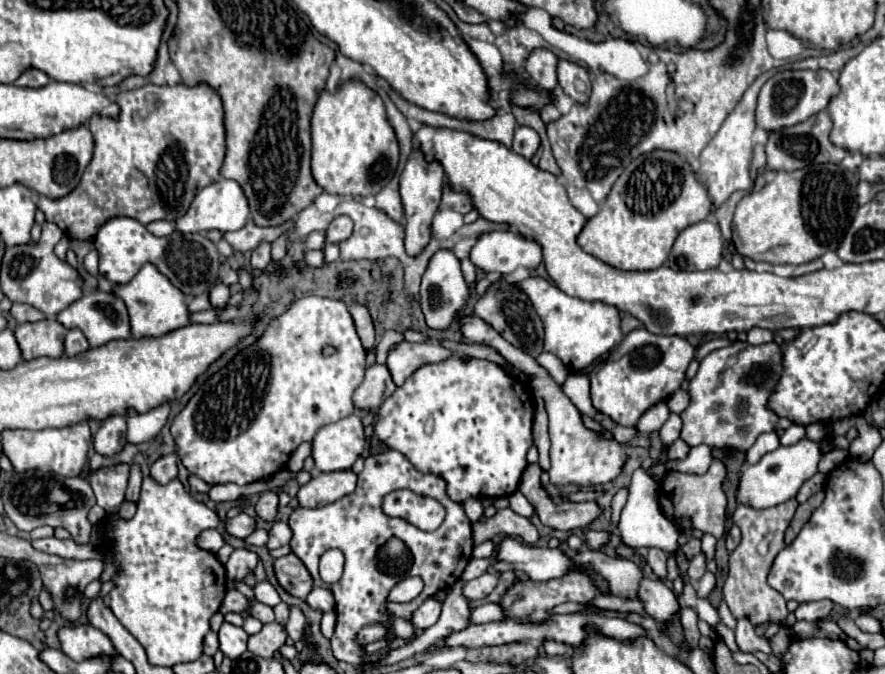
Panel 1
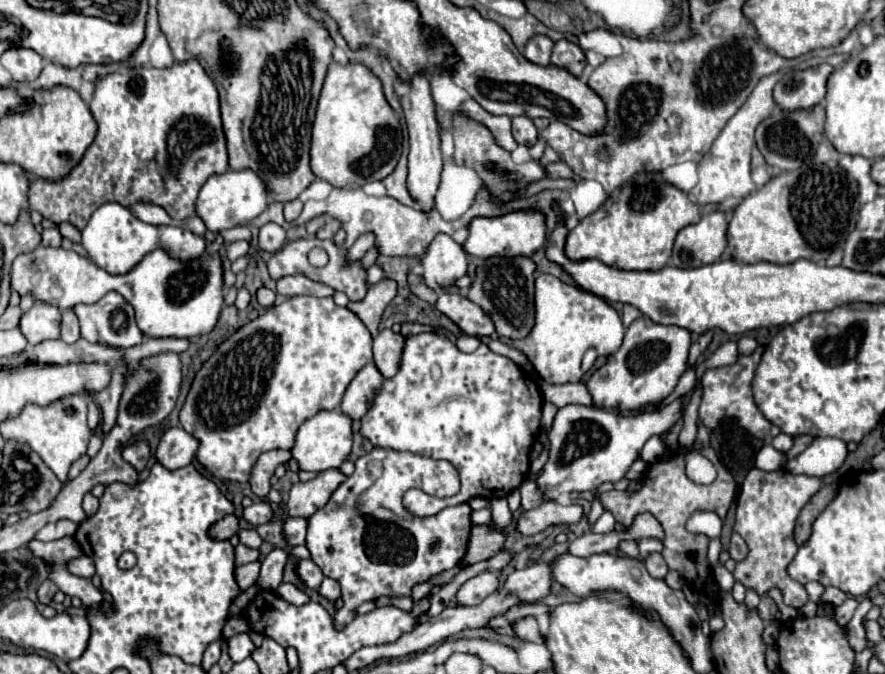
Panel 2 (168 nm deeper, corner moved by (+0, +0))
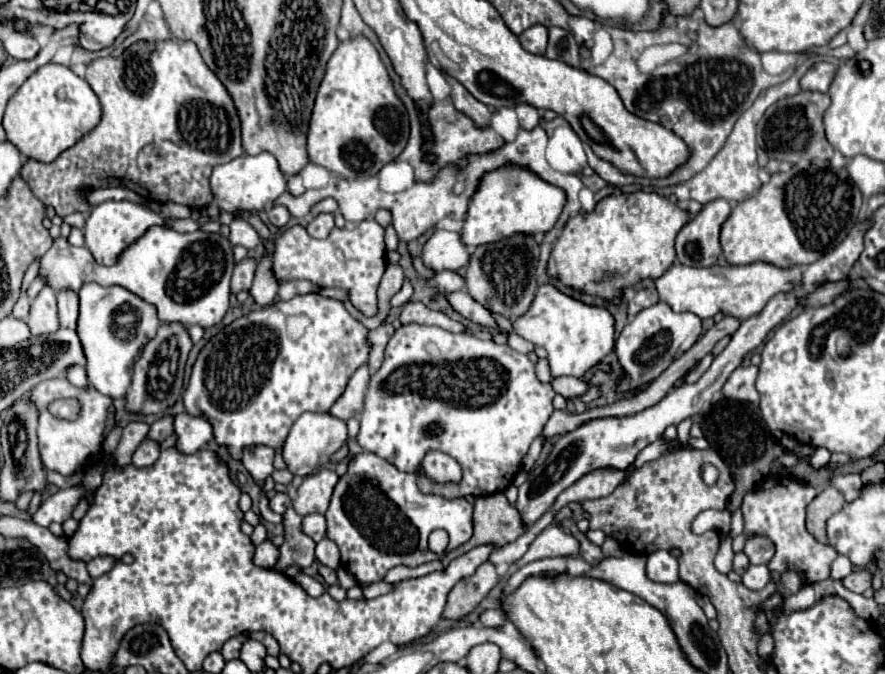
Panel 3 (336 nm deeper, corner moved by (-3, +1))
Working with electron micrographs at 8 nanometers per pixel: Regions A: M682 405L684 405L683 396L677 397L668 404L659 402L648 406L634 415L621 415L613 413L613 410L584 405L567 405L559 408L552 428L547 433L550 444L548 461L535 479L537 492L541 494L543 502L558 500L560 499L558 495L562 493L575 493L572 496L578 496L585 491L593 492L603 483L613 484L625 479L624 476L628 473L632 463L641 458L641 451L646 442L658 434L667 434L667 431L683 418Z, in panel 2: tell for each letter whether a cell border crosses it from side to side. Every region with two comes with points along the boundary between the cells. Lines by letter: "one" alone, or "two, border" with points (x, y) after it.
A: one

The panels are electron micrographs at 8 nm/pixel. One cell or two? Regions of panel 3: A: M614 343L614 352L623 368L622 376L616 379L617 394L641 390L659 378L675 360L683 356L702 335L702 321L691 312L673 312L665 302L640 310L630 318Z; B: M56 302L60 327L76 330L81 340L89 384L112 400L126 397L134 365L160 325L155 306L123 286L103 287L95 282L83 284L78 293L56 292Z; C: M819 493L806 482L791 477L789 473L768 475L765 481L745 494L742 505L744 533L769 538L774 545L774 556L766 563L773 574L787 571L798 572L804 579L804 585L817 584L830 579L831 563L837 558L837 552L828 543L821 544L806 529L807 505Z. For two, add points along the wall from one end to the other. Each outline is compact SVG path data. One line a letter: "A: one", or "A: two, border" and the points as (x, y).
A: one
B: two, border (78, 293), (79, 307), (76, 329)
C: one

